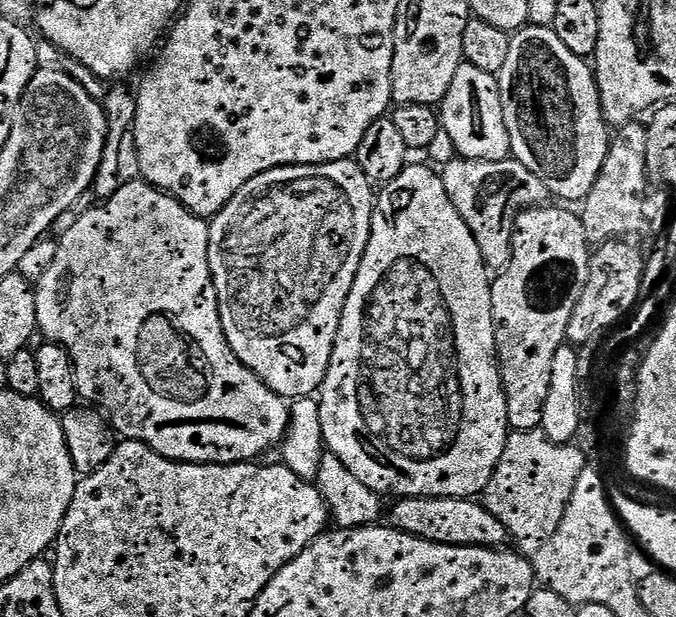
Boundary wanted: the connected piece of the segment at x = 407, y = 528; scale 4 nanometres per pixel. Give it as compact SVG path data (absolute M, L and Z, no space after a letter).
M449 496L439 498L400 498L392 508L391 527L399 528L402 532L409 532L411 536L420 536L431 544L470 544L477 548L495 548L509 543L510 537L507 528L494 514L490 514L483 503L472 498L455 500Z

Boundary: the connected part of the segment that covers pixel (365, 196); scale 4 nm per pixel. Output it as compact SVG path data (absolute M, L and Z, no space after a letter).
M355 159L335 160L329 164L288 164L284 168L272 168L254 177L234 198L220 211L211 217L208 229L208 261L212 285L220 307L222 330L226 334L232 352L252 373L267 384L268 389L285 398L311 397L319 393L328 367L332 361L332 351L336 345L336 335L340 329L340 319L346 306L346 298L354 286L358 274L360 259L368 245L372 233L372 214L374 211L374 184L366 178Z

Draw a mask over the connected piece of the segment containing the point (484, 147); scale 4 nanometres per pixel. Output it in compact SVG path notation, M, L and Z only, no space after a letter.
M467 62L454 74L448 104L447 132L457 153L466 160L499 160L510 152L508 120L504 116L504 100L500 97L499 79Z

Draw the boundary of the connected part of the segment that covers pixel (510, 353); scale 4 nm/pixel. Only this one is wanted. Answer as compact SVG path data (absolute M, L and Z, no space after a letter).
M568 206L544 207L526 208L516 217L516 226L512 229L512 257L508 267L497 275L500 277L491 281L496 358L500 366L500 380L504 384L504 397L508 403L508 426L514 432L534 432L540 428L546 394L550 394L554 354L566 342L574 306L578 306L578 298L588 277L586 253L590 243L581 217L575 211L572 213Z

